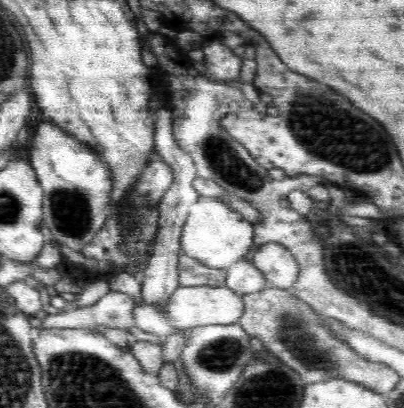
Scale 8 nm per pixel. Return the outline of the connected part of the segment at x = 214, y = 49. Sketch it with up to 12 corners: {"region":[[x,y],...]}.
{"region":[[218,37],[205,39],[203,76],[219,83],[239,78],[243,58]]}

